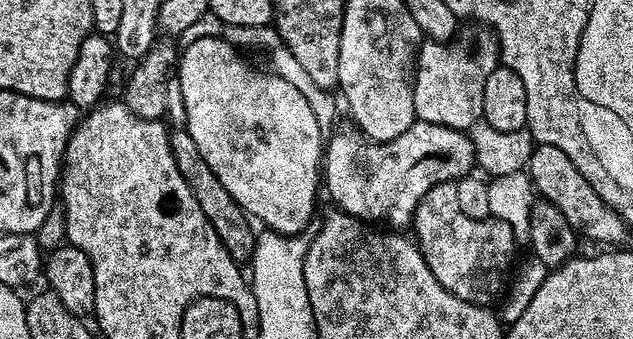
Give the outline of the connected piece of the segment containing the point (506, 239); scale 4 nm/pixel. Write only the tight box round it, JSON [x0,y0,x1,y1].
[414,181,516,306]

